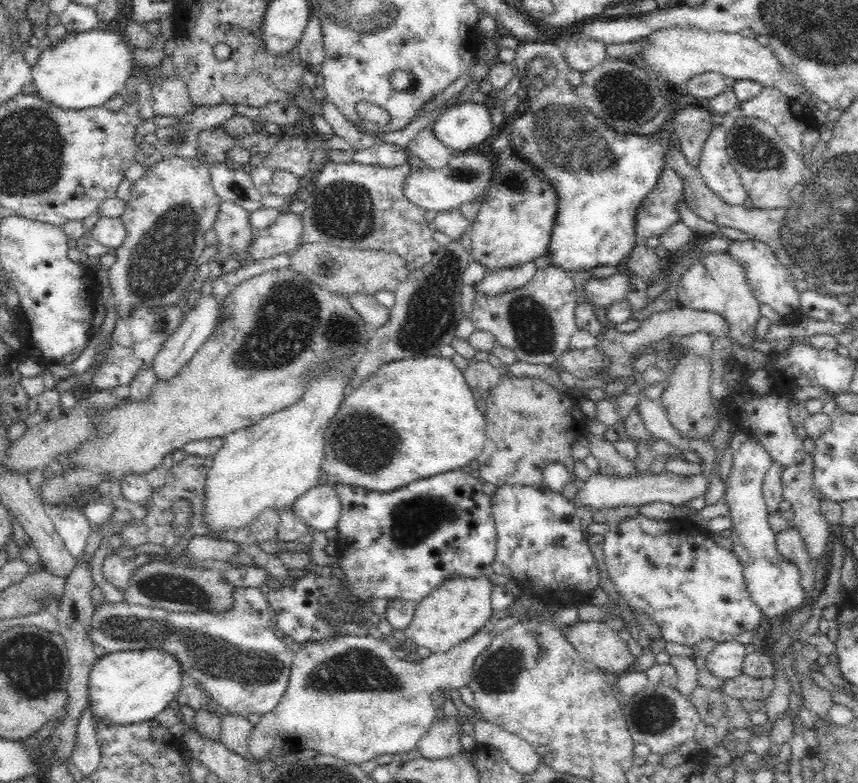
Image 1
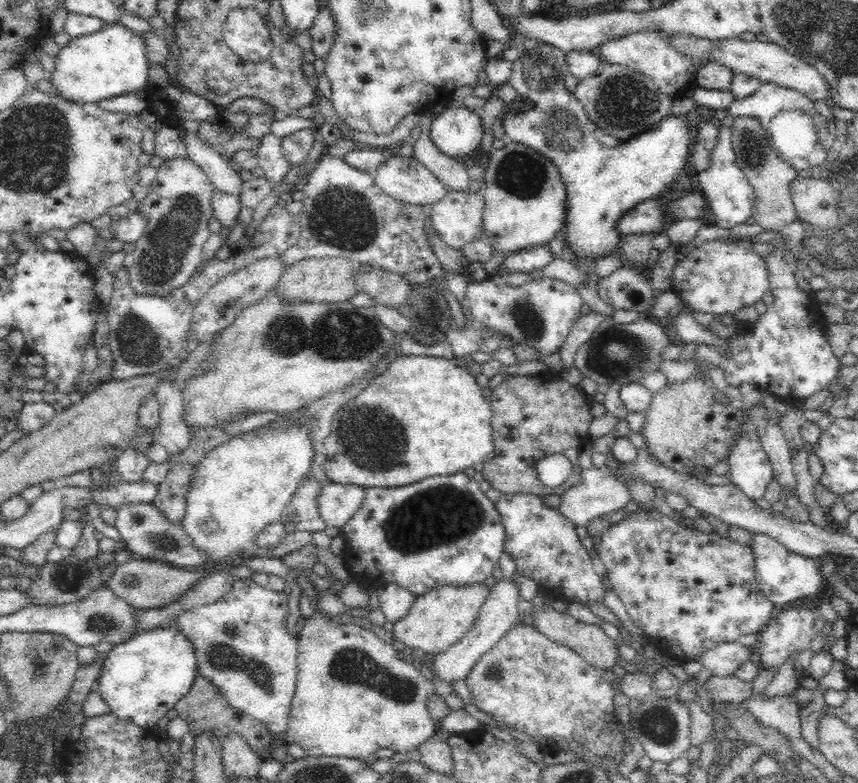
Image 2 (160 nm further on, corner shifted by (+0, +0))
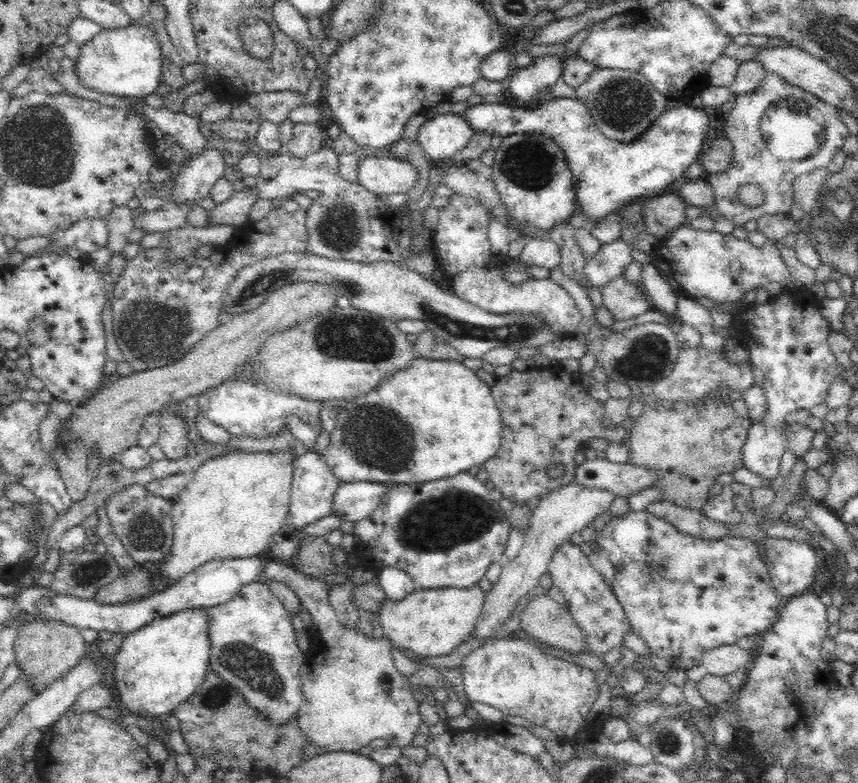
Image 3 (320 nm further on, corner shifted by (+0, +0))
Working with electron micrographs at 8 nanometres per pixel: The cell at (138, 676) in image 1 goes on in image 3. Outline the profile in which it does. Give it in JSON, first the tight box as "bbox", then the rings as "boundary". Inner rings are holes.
{"bbox":[114,609,210,719],"boundary":[[[184,609],[169,616],[159,617],[150,624],[128,634],[118,653],[115,654],[114,675],[115,689],[118,692],[118,704],[121,709],[130,710],[137,716],[160,716],[162,719],[174,711],[180,704],[191,698],[204,682],[209,671],[210,615],[208,609]]]}

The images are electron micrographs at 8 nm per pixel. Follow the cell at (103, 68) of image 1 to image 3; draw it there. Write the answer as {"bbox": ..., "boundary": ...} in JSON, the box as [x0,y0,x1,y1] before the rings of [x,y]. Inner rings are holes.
{"bbox":[75,20,163,99],"boundary":[[[136,20],[130,26],[102,29],[90,42],[83,44],[75,62],[75,73],[85,87],[102,94],[148,99],[161,85],[163,60],[159,38],[151,23]]]}

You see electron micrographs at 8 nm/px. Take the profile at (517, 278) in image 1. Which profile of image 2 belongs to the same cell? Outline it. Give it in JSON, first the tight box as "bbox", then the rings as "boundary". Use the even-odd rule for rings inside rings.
{"bbox":[501,244,554,272],"boundary":[[[549,244],[544,246],[530,246],[508,255],[508,258],[501,263],[501,268],[515,272],[530,272],[548,266],[554,257]]]}

